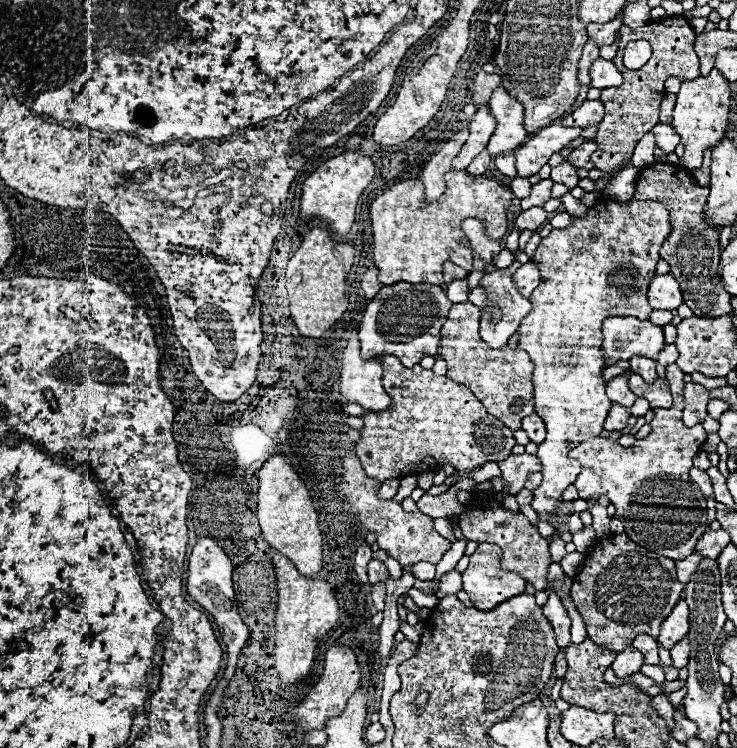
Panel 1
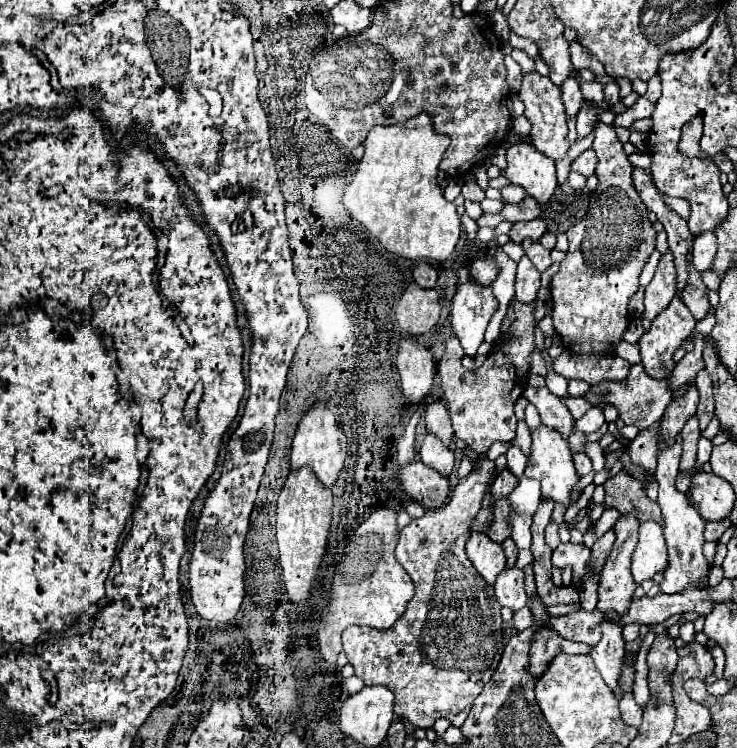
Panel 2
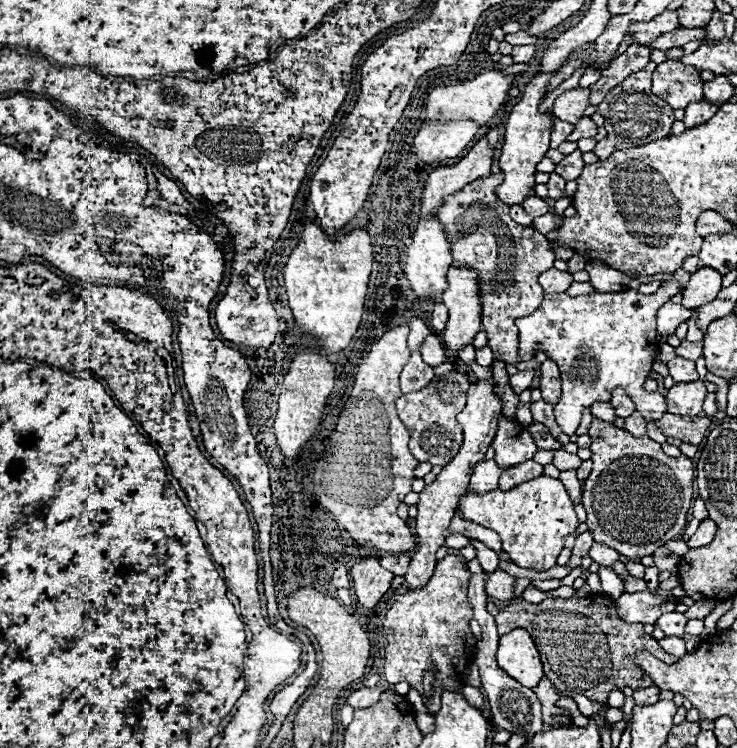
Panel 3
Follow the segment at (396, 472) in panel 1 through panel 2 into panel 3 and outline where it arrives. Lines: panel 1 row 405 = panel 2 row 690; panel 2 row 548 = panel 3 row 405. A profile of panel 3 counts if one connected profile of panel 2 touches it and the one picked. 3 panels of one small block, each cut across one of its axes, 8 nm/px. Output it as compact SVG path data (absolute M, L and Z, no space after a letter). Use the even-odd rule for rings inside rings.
M450 370L438 374L434 382L430 382L430 386L410 394L402 394L396 400L398 416L410 432L410 452L420 462L430 462L432 466L446 466L446 462L450 462L450 458L458 454L462 446L462 428L456 422L456 416L464 410L468 386L470 382L466 374L458 370Z

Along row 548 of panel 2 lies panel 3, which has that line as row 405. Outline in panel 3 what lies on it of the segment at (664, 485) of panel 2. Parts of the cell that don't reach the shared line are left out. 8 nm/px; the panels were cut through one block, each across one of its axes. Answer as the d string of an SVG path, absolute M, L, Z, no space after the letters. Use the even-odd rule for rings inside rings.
M704 380L688 382L688 384L674 384L666 394L668 412L684 418L694 418L702 412L702 404L706 398Z

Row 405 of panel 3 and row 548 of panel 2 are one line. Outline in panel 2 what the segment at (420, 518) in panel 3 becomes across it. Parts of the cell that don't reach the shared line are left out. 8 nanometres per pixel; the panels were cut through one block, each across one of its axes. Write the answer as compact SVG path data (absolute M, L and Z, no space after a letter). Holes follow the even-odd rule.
M472 532L470 540L466 542L466 554L488 584L494 584L496 576L506 568L506 556L502 552L502 546L490 540L486 534Z

